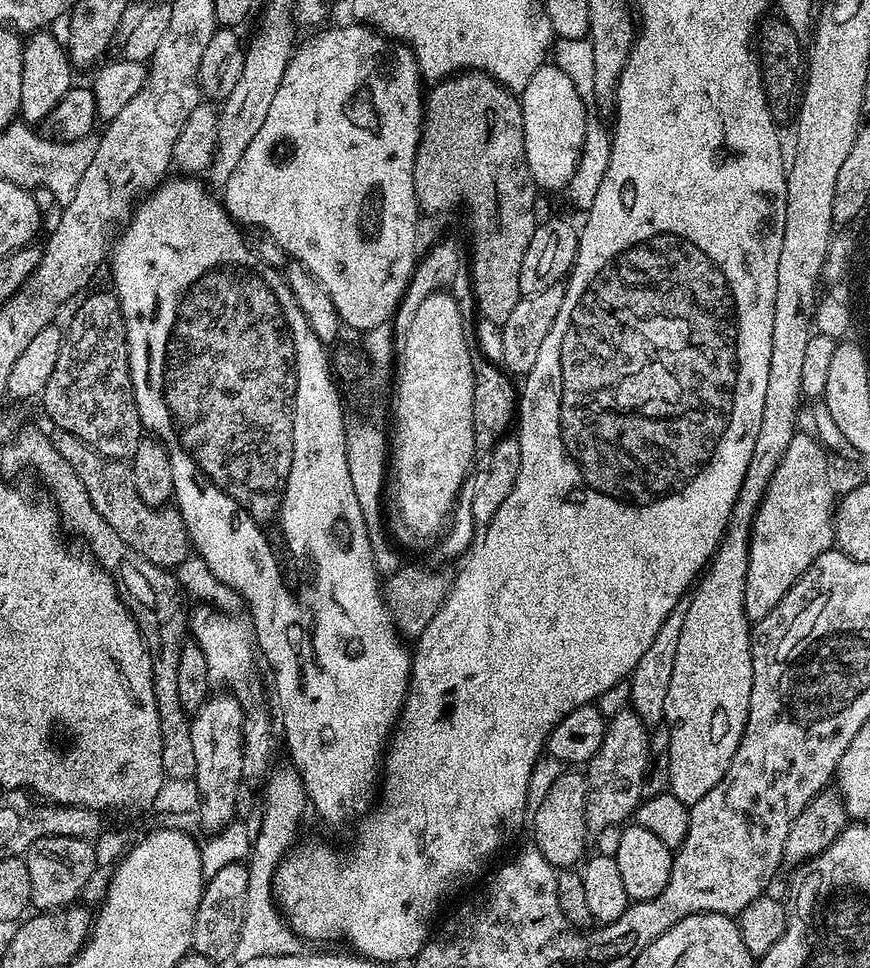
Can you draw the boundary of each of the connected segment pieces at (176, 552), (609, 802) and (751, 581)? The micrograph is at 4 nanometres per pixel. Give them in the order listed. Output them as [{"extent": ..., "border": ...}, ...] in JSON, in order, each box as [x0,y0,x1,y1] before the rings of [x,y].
[{"extent":[54,431,190,570],"border":[[[57,431],[54,443],[58,451],[67,456],[70,466],[74,466],[74,474],[82,478],[86,490],[90,494],[90,502],[118,534],[138,554],[145,556],[159,568],[175,570],[190,554],[188,527],[175,507],[165,506],[151,508],[138,498],[138,490],[134,490],[132,469],[127,463],[110,460],[94,451],[89,444],[81,442],[77,436],[69,432]]]},{"extent":[584,710,650,834],"border":[[[631,710],[608,720],[606,738],[602,738],[598,754],[594,754],[594,758],[586,765],[588,789],[584,813],[589,833],[597,834],[606,827],[620,826],[633,819],[642,799],[644,777],[650,771],[648,732],[649,729]]]},{"extent":[744,434,838,621],"border":[[[798,434],[790,442],[778,470],[752,523],[750,562],[746,574],[744,609],[749,621],[766,618],[778,602],[806,574],[817,558],[833,547],[836,539],[834,509],[838,492],[833,477],[828,476],[829,453],[815,435]]]}]

